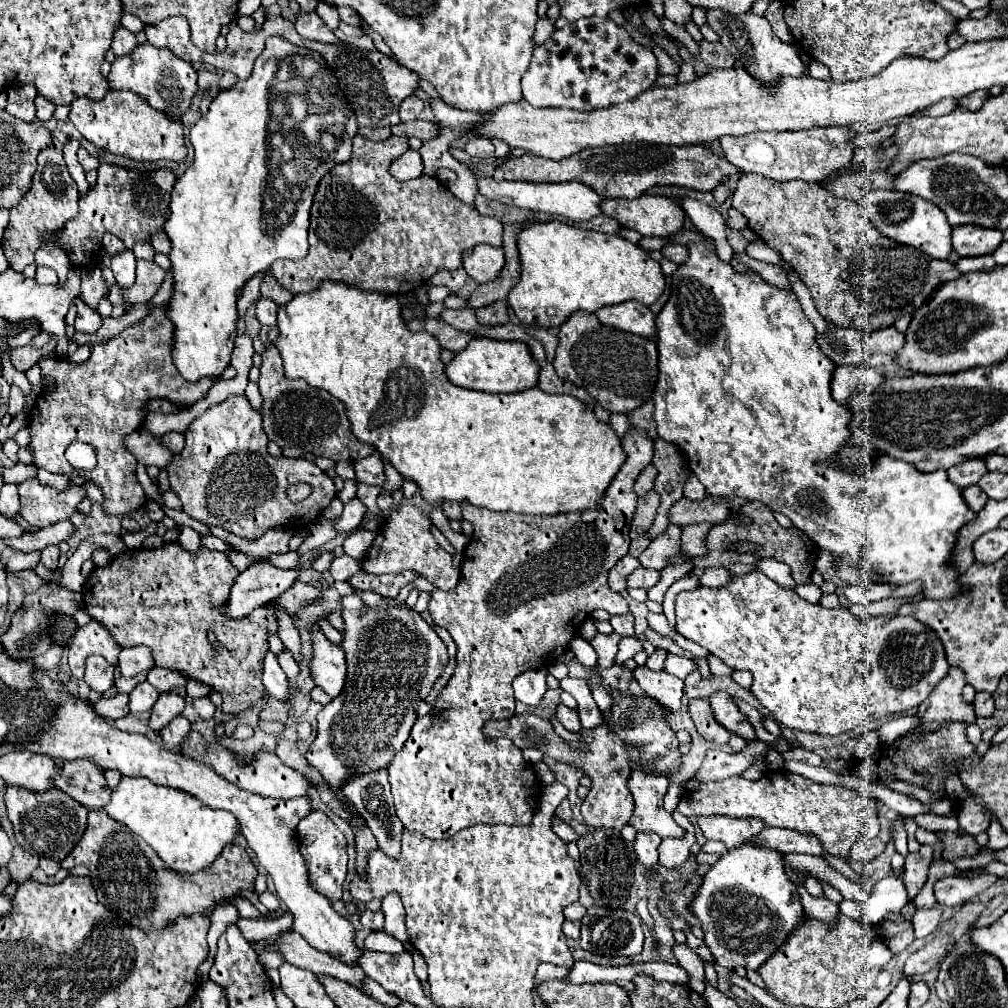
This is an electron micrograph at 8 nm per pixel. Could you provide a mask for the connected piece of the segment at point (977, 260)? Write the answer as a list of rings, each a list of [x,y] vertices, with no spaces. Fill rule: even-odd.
[[[990,254],[986,256],[972,256],[972,258],[960,258],[958,260],[958,270],[962,274],[966,272],[974,272],[974,270],[992,270],[996,264],[994,264],[994,258]]]

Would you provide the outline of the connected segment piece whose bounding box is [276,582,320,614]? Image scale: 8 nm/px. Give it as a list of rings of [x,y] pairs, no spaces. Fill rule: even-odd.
[[[296,582],[292,588],[288,588],[284,594],[280,594],[276,600],[286,608],[286,614],[294,614],[296,608],[308,600],[314,600],[320,596],[318,588],[312,588],[308,584]]]

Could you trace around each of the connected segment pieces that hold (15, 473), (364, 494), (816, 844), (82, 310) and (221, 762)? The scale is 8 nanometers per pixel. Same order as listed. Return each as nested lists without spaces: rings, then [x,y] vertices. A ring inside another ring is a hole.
[[[20,462],[13,467],[5,468],[2,473],[2,478],[5,483],[19,484],[29,477],[37,476],[38,468],[32,463],[25,465]]]
[[[362,483],[362,485],[357,485],[357,497],[370,512],[379,515],[378,518],[384,522],[385,518],[376,504],[376,499],[382,492],[383,489],[379,486],[368,486],[364,483]]]
[[[764,826],[764,830],[750,838],[756,844],[774,848],[778,852],[800,852],[800,854],[814,854],[814,856],[822,856],[824,854],[824,846],[816,836],[806,836],[806,832],[790,832],[786,828],[770,828]]]
[[[76,298],[76,308],[78,308],[78,316],[74,328],[84,334],[94,334],[102,326],[102,318],[96,312],[96,308],[86,306],[86,302],[82,302],[80,298]]]
[[[192,730],[186,736],[186,740],[180,744],[180,754],[184,754],[188,760],[198,760],[198,764],[206,764],[208,768],[214,768],[214,772],[220,772],[220,776],[224,780],[230,780],[232,784],[238,784],[238,788],[260,794],[260,796],[266,796],[266,798],[278,798],[278,800],[298,798],[298,796],[308,796],[308,792],[312,788],[316,788],[316,784],[312,780],[308,780],[298,770],[286,766],[276,754],[256,752],[250,762],[240,762],[236,752],[224,748],[218,742],[204,740],[204,736],[196,730]]]

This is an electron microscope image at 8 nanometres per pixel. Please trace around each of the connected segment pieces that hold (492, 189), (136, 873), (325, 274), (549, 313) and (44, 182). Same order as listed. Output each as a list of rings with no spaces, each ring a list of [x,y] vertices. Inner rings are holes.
[[[476,174],[476,184],[478,184],[478,192],[490,200],[504,202],[504,204],[518,206],[518,208],[526,208],[526,210],[534,210],[534,212],[566,216],[574,222],[590,220],[590,218],[602,214],[600,204],[604,198],[598,192],[592,192],[592,188],[582,182],[560,182],[560,184],[534,184],[534,182],[510,182],[510,180],[496,182],[490,176]]]
[[[104,810],[88,812],[88,824],[82,840],[60,864],[66,870],[72,870],[76,864],[84,864],[90,870],[98,900],[112,912],[118,912],[128,924],[144,932],[160,930],[182,914],[210,914],[220,900],[236,896],[238,890],[254,890],[256,880],[252,860],[246,850],[236,844],[226,844],[220,856],[196,874],[188,876],[174,872],[140,836],[106,816]]]
[[[364,136],[352,138],[352,158],[346,164],[338,164],[330,170],[314,196],[314,206],[310,212],[310,230],[308,242],[310,252],[304,260],[276,260],[272,264],[272,274],[292,294],[302,294],[316,290],[320,280],[340,280],[358,284],[364,290],[376,290],[386,294],[410,294],[412,288],[420,288],[440,270],[458,270],[462,268],[462,254],[468,248],[478,244],[502,246],[502,224],[496,218],[482,216],[476,208],[458,200],[446,184],[436,178],[420,176],[416,180],[398,182],[390,176],[388,168],[394,158],[402,154],[402,148],[408,148],[406,136],[390,136],[384,142],[372,142]],[[336,248],[344,250],[336,254]]]
[[[550,220],[522,230],[518,250],[522,276],[508,294],[508,304],[524,324],[558,328],[576,310],[596,312],[602,306],[628,300],[652,306],[666,286],[660,264],[646,250],[618,234],[582,230],[560,220]]]
[[[54,130],[52,136],[54,136],[52,146],[48,146],[38,154],[38,170],[32,178],[30,190],[26,192],[26,196],[22,196],[22,200],[14,208],[10,208],[10,224],[2,238],[4,254],[16,272],[22,272],[24,266],[32,264],[34,252],[40,246],[48,244],[48,236],[58,234],[64,228],[64,224],[78,214],[78,190],[62,154],[64,146],[70,142],[70,136],[62,134],[60,130]]]

